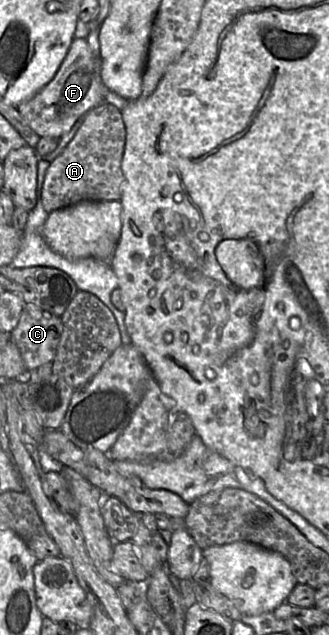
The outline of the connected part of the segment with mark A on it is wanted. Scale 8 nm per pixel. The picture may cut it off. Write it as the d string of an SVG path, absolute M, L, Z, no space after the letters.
M103 102L88 111L72 140L45 173L41 195L45 211L49 214L85 200L120 201L125 138L122 114L114 105Z

